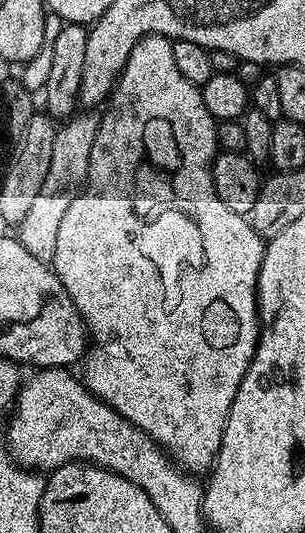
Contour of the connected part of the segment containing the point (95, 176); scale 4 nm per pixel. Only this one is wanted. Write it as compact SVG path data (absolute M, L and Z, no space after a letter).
M147 35L139 43L135 43L135 47L131 51L131 55L127 59L127 63L123 67L117 84L113 86L113 92L108 98L107 106L109 110L99 117L97 134L95 135L95 143L91 147L91 159L89 160L89 178L85 180L85 187L77 194L77 198L71 203L71 207L67 207L67 215L63 215L59 226L59 236L55 239L55 255L51 262L53 273L59 279L59 283L63 283L63 287L67 291L67 295L71 295L71 299L75 303L75 307L79 311L79 315L85 321L85 327L88 336L91 338L91 344L88 346L87 352L83 358L83 366L85 365L85 377L83 376L83 384L85 388L90 389L93 396L98 397L100 401L105 401L115 412L123 415L123 419L127 419L135 427L139 427L146 435L154 441L155 444L161 446L168 456L172 457L176 464L180 465L186 471L197 471L193 469L208 470L213 462L217 460L217 452L221 446L223 439L223 427L227 423L227 415L231 411L231 403L235 399L235 395L239 391L239 383L243 379L243 375L247 371L247 367L251 363L251 359L257 350L257 340L261 334L261 322L257 315L257 280L259 279L259 267L263 263L263 255L265 254L266 242L257 233L253 227L250 218L243 213L231 211L231 207L226 207L223 199L219 199L219 195L215 195L215 187L213 186L213 159L219 152L217 143L217 126L218 122L213 120L212 115L207 111L207 107L201 98L201 91L198 86L187 83L187 79L183 79L183 74L179 72L179 67L175 63L175 55L173 54L173 41L168 37L160 37L159 35Z

